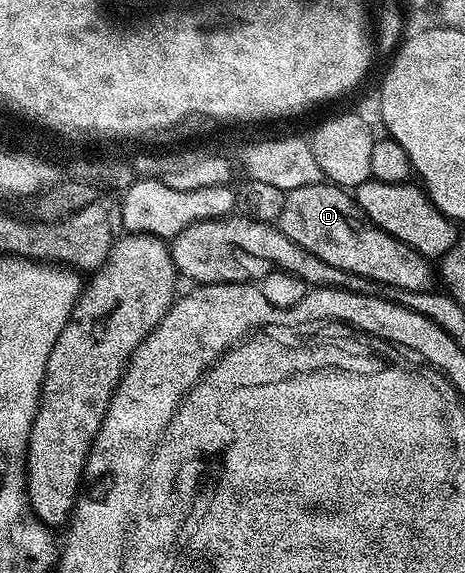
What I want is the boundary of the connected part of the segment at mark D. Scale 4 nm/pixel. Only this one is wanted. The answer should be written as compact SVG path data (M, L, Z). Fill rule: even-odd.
M321 183L287 190L278 228L298 247L310 251L310 255L318 255L322 263L375 281L377 286L430 291L437 284L438 273L433 262L414 251L414 247L394 239L394 235L386 235L382 227L370 223L347 188Z

